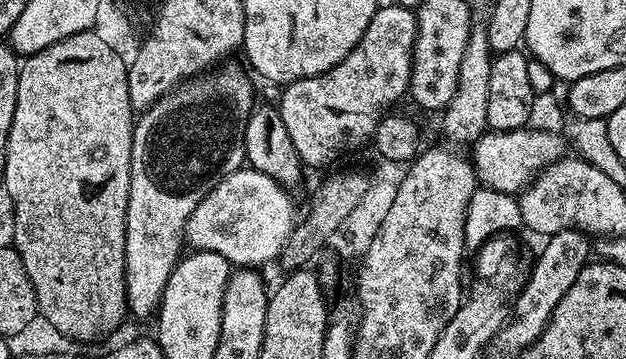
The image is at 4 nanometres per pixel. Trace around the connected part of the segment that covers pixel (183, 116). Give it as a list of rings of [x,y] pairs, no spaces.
[[[220,64],[214,71],[200,76],[198,79],[183,82],[179,88],[172,89],[166,97],[160,97],[150,109],[146,110],[136,120],[135,130],[133,131],[133,151],[131,152],[131,194],[127,200],[127,226],[125,227],[125,235],[127,236],[125,239],[125,287],[127,288],[127,308],[130,316],[132,318],[136,317],[139,321],[147,321],[150,317],[152,320],[159,312],[159,304],[163,298],[165,285],[169,283],[169,277],[175,266],[180,264],[181,257],[179,257],[179,252],[185,249],[187,221],[193,215],[197,203],[201,203],[201,199],[205,195],[209,195],[211,188],[221,179],[225,179],[230,173],[235,173],[244,168],[247,159],[245,127],[252,109],[257,104],[257,89],[253,83],[251,86],[251,81],[247,78],[248,70],[242,64],[240,64],[241,66],[231,64]]]

